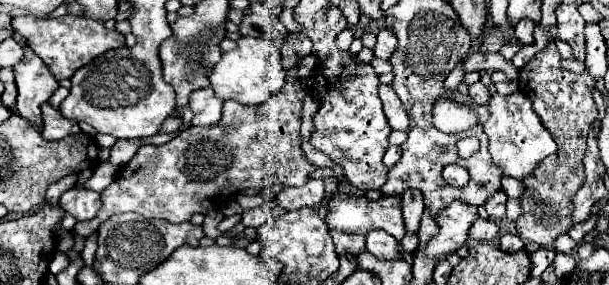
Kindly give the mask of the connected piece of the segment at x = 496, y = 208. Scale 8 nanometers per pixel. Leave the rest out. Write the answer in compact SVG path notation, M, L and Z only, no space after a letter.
M498 192L498 194L488 198L484 208L490 214L490 218L494 218L494 220L504 220L506 218L506 200L508 200L508 196L504 192Z

